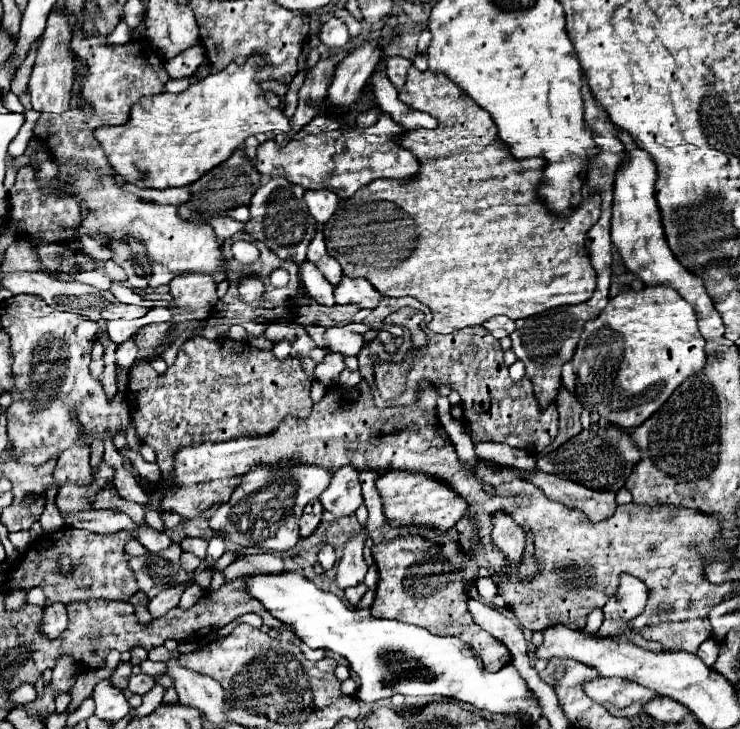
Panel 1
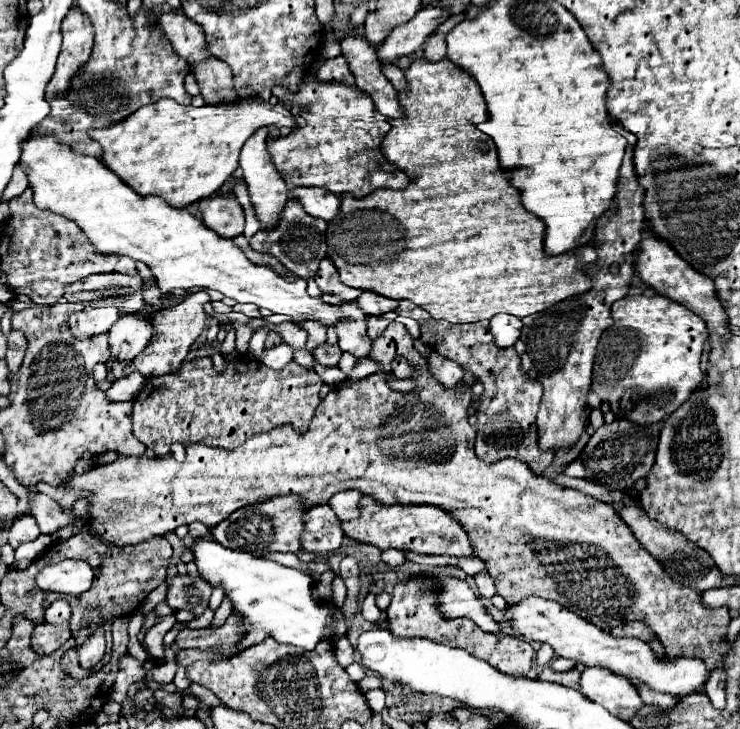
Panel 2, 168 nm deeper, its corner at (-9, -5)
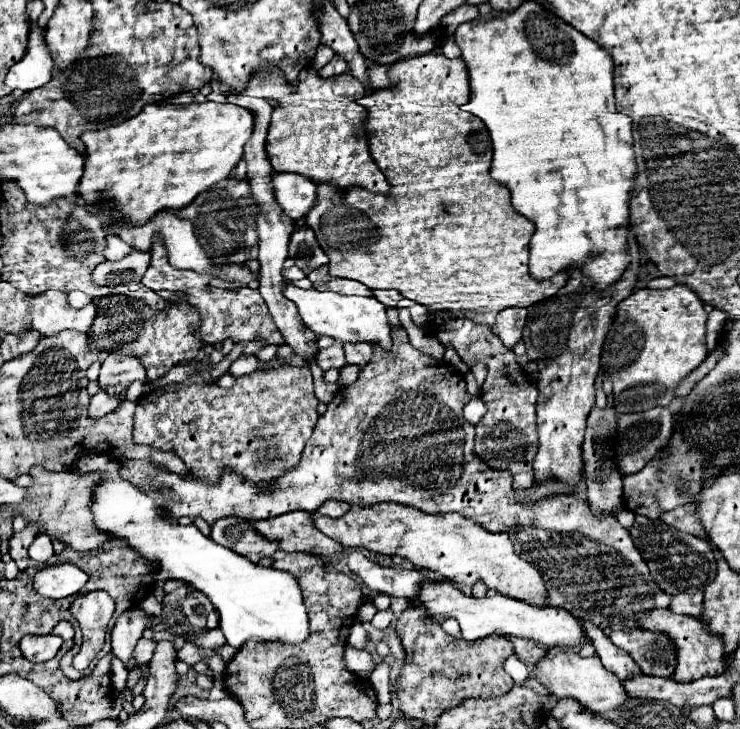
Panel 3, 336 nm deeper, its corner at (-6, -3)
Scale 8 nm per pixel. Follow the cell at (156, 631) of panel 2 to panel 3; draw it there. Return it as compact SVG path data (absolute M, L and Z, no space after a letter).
M138 641L134 649L134 667L148 665L154 655L154 649L156 649L156 641Z

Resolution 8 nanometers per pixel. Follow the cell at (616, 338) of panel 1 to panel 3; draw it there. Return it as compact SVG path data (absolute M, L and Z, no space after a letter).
M686 285L662 291L638 289L618 305L616 321L606 335L602 351L602 365L612 365L608 373L614 383L618 413L640 413L668 405L674 399L678 383L708 355L706 319L704 301Z

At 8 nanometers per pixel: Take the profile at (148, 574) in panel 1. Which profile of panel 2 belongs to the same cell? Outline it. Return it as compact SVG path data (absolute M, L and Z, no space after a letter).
M177 573L175 577L171 577L167 583L167 597L165 603L171 609L189 609L193 611L197 617L205 611L205 607L209 605L209 597L211 597L211 585L207 585L207 581L197 573L195 577L191 573Z

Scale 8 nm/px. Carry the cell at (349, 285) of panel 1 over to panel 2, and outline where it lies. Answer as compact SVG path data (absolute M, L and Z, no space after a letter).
M363 291L359 295L359 299L357 299L357 305L367 315L385 315L389 311L395 311L397 305L399 305L399 301L389 299L389 297L381 297L375 291Z

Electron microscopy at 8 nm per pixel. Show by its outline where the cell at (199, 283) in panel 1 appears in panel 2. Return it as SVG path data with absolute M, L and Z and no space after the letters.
M199 289L193 295L187 295L183 303L169 307L167 311L159 311L153 315L153 325L155 325L155 333L151 337L151 341L147 343L147 347L137 355L135 359L135 369L139 373L143 373L145 377L151 375L163 375L163 373L173 373L181 367L181 363L187 359L187 353L191 349L191 345L195 343L195 339L199 337L199 333L205 327L205 303L209 303L209 293L205 289Z

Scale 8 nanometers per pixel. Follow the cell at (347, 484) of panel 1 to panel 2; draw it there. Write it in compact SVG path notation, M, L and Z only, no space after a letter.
M347 489L347 491L335 493L327 503L329 503L329 507L333 507L333 511L339 515L341 521L351 521L361 515L361 511L359 511L361 497L363 495L357 489Z

